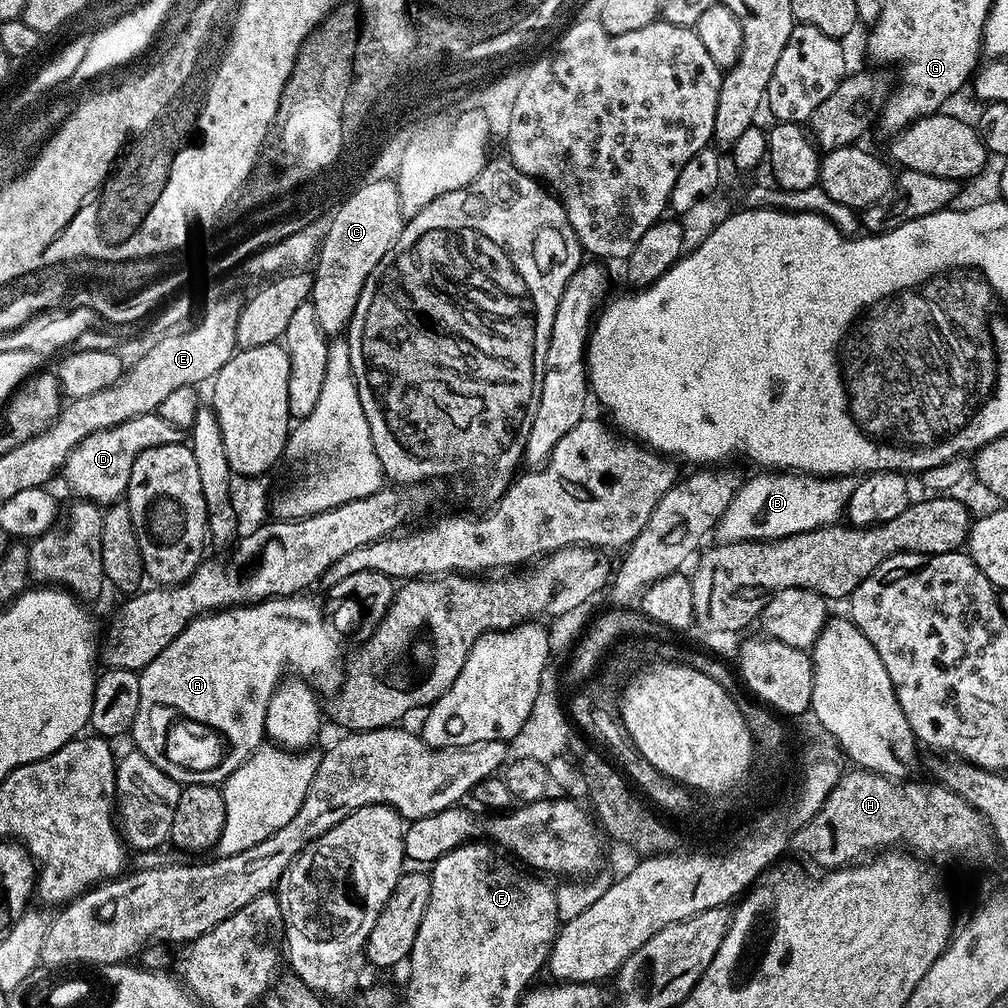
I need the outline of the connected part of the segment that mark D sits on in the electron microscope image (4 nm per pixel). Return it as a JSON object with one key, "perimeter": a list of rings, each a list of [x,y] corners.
{"perimeter":[[[159,411],[138,414],[138,418],[130,418],[118,426],[98,430],[87,436],[66,458],[62,477],[76,491],[77,497],[101,506],[115,504],[127,493],[130,470],[134,470],[134,462],[138,454],[142,454],[142,450],[167,444],[182,444],[185,440],[185,429],[166,422],[166,418],[162,418]]]}

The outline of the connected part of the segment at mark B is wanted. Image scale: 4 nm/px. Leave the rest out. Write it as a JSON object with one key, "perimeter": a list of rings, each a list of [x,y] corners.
{"perimeter":[[[764,470],[761,476],[745,479],[736,489],[730,506],[720,516],[715,526],[717,541],[781,540],[790,534],[826,528],[845,515],[850,494],[856,488],[851,476],[821,478],[787,470]]]}

